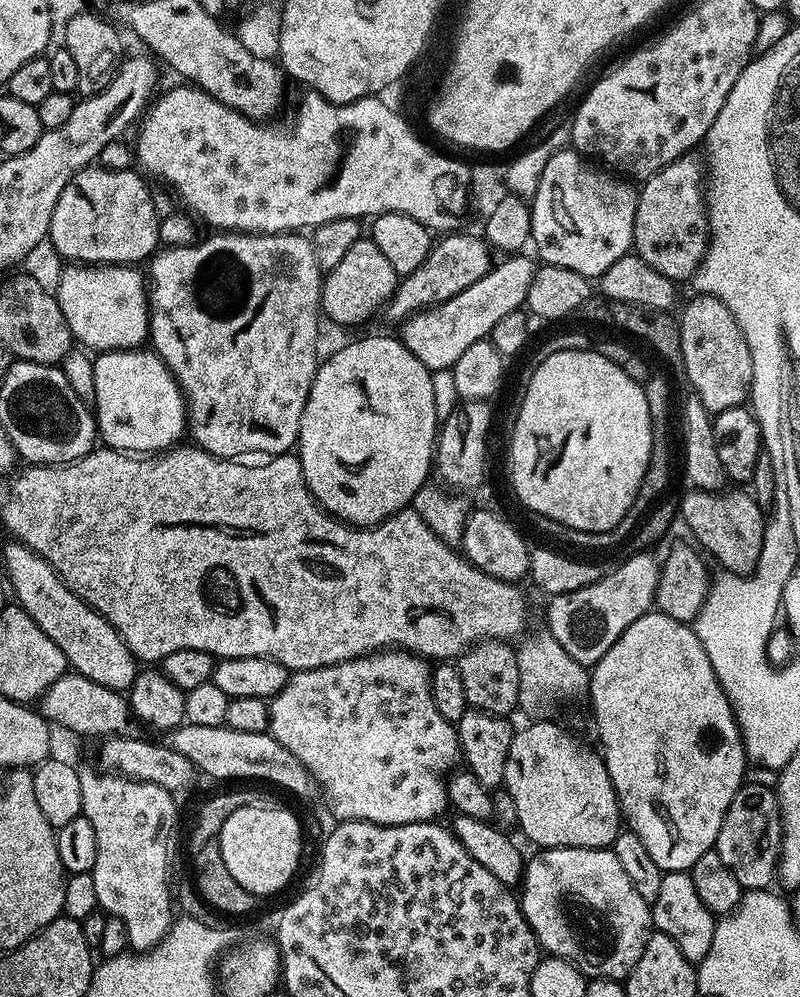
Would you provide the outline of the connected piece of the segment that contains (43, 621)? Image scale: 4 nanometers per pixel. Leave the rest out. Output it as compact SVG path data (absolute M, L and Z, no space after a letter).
M11 542L4 548L4 568L12 583L15 603L24 609L30 618L62 650L68 660L69 669L110 690L123 693L131 689L138 671L138 661L126 646L124 639L116 633L114 626L102 618L74 590L64 585L64 580L37 552L19 542Z

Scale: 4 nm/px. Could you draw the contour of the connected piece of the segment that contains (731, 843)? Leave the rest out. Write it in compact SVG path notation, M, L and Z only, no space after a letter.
M747 782L740 785L734 802L722 818L722 830L718 830L715 851L726 862L730 874L738 878L741 889L771 889L777 879L780 861L780 845L783 842L783 819L780 816L779 798L773 789L754 786Z

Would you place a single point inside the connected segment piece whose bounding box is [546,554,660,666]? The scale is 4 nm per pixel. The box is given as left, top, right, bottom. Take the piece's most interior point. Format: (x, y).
(586, 622)

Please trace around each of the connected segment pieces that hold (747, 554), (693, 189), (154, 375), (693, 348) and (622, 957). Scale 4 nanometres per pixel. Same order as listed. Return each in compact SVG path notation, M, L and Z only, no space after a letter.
M688 490L688 493L684 496L684 501L682 499L679 501L678 512L682 520L684 516L685 526L696 535L697 541L695 540L695 543L713 561L716 559L728 571L725 573L732 576L750 576L758 566L762 546L766 543L766 535L764 536L765 509L752 495L751 491L728 491Z
M695 155L680 156L674 162L670 162L658 174L649 176L643 181L637 198L637 214L634 218L635 255L641 256L658 274L666 274L666 278L677 282L691 281L695 277L698 266L708 250L708 206L706 203L706 168L703 163L695 160Z
M147 347L123 348L113 352L99 353L93 359L94 366L94 415L96 431L99 439L107 447L115 448L118 452L129 454L159 454L175 448L186 436L188 426L188 406L184 398L184 391L172 375L170 369L164 365L160 356Z
M693 295L693 300L684 308L684 313L679 313L681 332L681 356L684 359L682 372L688 375L692 383L691 391L703 402L709 413L715 414L722 410L741 407L749 399L754 378L754 362L750 362L750 346L746 346L746 338L734 322L734 314L726 310L722 302L713 296Z
M545 848L533 853L524 865L518 899L541 949L569 960L585 977L623 981L654 931L649 900L634 890L611 848Z

